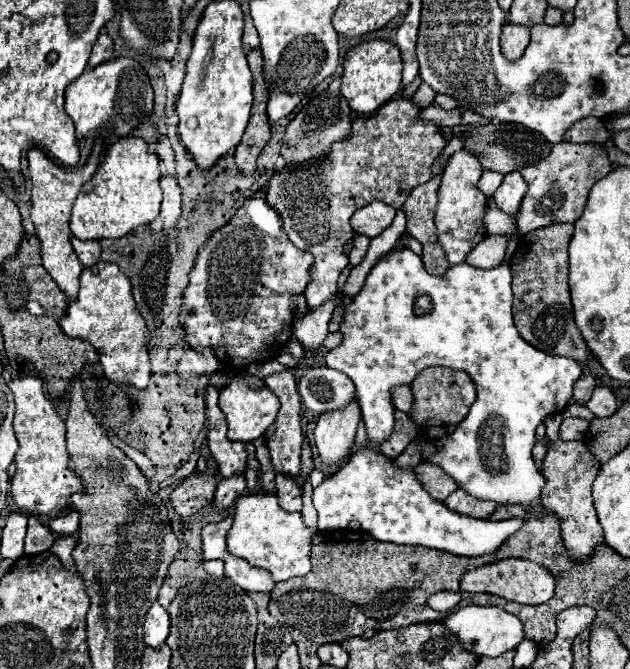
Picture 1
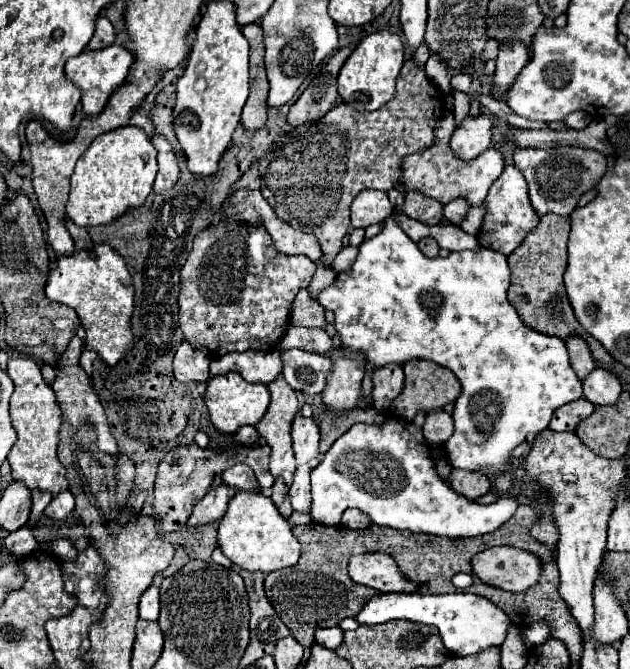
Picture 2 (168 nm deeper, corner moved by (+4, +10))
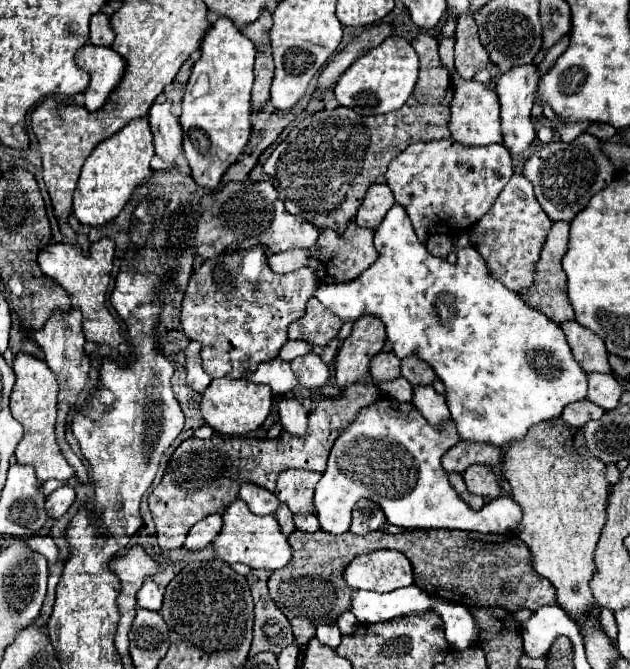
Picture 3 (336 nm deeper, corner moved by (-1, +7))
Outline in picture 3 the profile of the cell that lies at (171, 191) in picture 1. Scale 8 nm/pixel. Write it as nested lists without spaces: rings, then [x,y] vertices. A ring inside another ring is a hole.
[[[154,102],[148,114],[150,128],[154,134],[154,148],[156,154],[162,156],[166,162],[174,162],[174,158],[180,154],[182,146],[182,128],[176,114],[170,112],[170,102]]]

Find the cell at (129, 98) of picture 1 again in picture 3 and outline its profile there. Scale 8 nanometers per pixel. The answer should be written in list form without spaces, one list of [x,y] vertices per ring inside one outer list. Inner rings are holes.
[[[90,42],[76,52],[76,64],[90,74],[90,84],[84,92],[84,106],[88,112],[96,112],[106,104],[110,92],[120,82],[126,64],[112,48],[94,46]]]

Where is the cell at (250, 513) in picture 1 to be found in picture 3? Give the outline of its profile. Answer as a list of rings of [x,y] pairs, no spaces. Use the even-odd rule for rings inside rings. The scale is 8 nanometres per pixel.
[[[244,500],[232,502],[222,514],[222,530],[214,540],[216,556],[228,564],[242,562],[250,568],[278,570],[290,562],[290,544],[288,538],[280,532],[274,516],[256,516],[250,512]]]

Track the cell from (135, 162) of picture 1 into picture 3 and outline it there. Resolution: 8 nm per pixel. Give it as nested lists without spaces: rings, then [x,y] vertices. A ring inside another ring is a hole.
[[[136,118],[128,122],[118,134],[100,142],[82,166],[82,174],[74,192],[74,214],[80,224],[100,226],[120,214],[124,204],[130,200],[136,186],[152,176],[150,160],[154,156],[152,132],[148,118]]]

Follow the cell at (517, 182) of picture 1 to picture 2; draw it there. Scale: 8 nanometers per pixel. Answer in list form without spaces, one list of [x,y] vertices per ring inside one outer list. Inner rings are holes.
[[[515,165],[505,167],[501,177],[491,185],[485,203],[487,203],[487,213],[485,213],[485,219],[483,219],[483,225],[477,237],[483,247],[501,251],[503,255],[509,255],[513,249],[517,249],[521,241],[525,239],[525,235],[539,223],[539,217],[529,203],[525,177]]]

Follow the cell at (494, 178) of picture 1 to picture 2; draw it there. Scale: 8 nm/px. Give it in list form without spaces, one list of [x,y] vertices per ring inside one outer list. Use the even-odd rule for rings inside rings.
[[[447,111],[443,115],[443,119],[435,125],[435,145],[431,149],[427,149],[425,153],[417,153],[417,155],[409,155],[403,159],[403,173],[401,173],[401,183],[405,189],[411,191],[421,191],[427,197],[437,199],[439,203],[449,203],[455,197],[467,197],[471,205],[481,205],[487,197],[489,187],[493,185],[493,181],[503,173],[503,157],[497,149],[487,149],[485,153],[481,153],[479,159],[475,161],[461,161],[451,151],[449,147],[450,138],[456,128],[454,115],[451,111]]]

